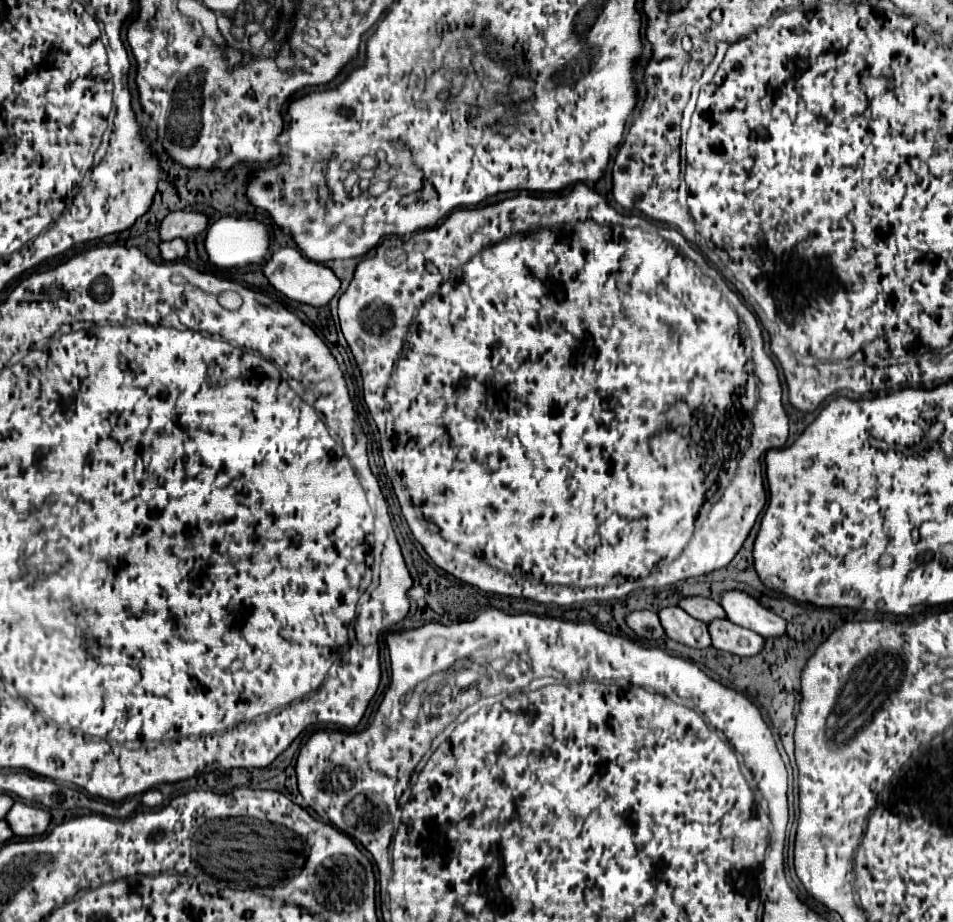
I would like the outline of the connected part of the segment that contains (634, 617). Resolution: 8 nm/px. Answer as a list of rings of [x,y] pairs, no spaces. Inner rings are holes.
[[[644,610],[644,612],[632,612],[626,616],[626,624],[642,638],[648,638],[648,640],[658,640],[658,638],[664,638],[664,628],[660,624],[660,618],[658,614],[650,612],[650,610]]]

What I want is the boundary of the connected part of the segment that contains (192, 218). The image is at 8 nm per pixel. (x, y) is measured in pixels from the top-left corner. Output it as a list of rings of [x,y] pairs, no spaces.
[[[170,212],[160,224],[160,238],[192,238],[208,228],[208,216],[202,212]]]

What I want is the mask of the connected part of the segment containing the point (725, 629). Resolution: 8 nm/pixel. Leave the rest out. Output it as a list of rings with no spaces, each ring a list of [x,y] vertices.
[[[714,620],[708,624],[712,646],[736,656],[756,656],[764,648],[764,638],[752,630],[740,628],[730,620]]]

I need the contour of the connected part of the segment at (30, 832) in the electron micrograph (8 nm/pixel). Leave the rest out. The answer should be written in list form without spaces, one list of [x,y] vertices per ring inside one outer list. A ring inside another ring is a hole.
[[[16,802],[8,812],[6,820],[18,838],[34,838],[34,836],[42,836],[48,830],[52,816],[44,808]]]

